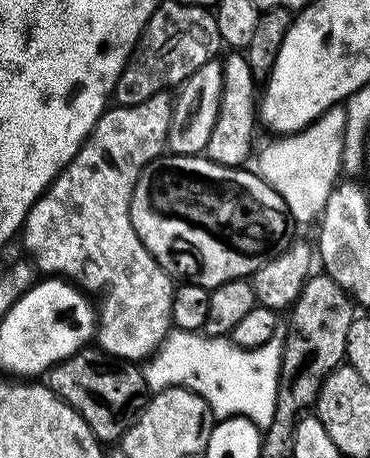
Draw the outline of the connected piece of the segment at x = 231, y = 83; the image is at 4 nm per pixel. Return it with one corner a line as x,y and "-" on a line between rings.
236,50
227,54
222,62
224,70
221,106
204,152
209,160
216,161
220,165
241,167
252,148
254,124
258,122
258,94
257,91
254,92
256,79
245,55

